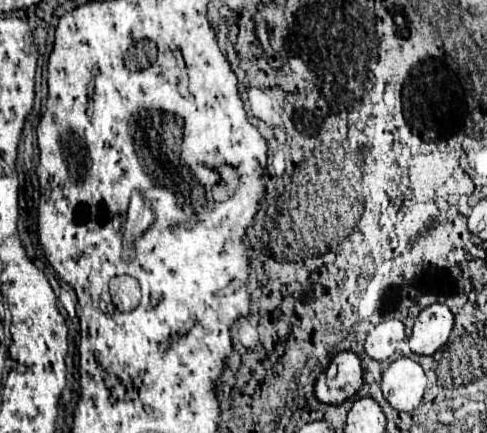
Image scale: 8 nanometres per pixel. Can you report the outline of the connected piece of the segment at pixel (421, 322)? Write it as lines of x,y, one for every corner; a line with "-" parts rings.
431,304
423,308
413,324
409,346
415,354
431,356
449,338
453,330
453,314
445,304

